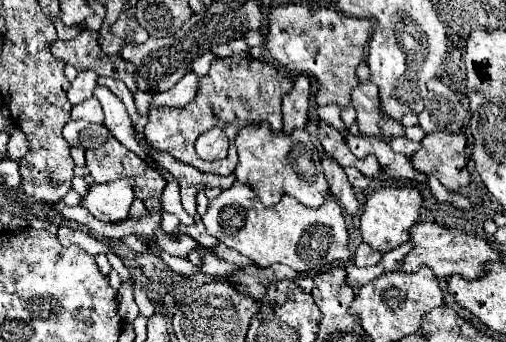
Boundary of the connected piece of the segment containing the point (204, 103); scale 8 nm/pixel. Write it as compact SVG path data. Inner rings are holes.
M230 56L230 58L216 58L210 66L210 72L200 78L200 88L196 98L186 104L186 108L154 108L150 112L150 120L144 128L148 136L152 136L152 146L164 152L170 152L176 160L190 164L202 172L212 172L212 174L222 174L228 176L236 170L238 166L238 152L234 146L234 138L240 128L252 122L262 122L266 120L274 132L280 132L280 106L282 106L282 96L290 94L294 88L294 78L286 76L284 72L262 64L260 60L252 56ZM208 128L222 128L226 136L230 138L230 150L224 160L214 160L206 162L202 160L196 150L194 142L196 138L208 130Z

